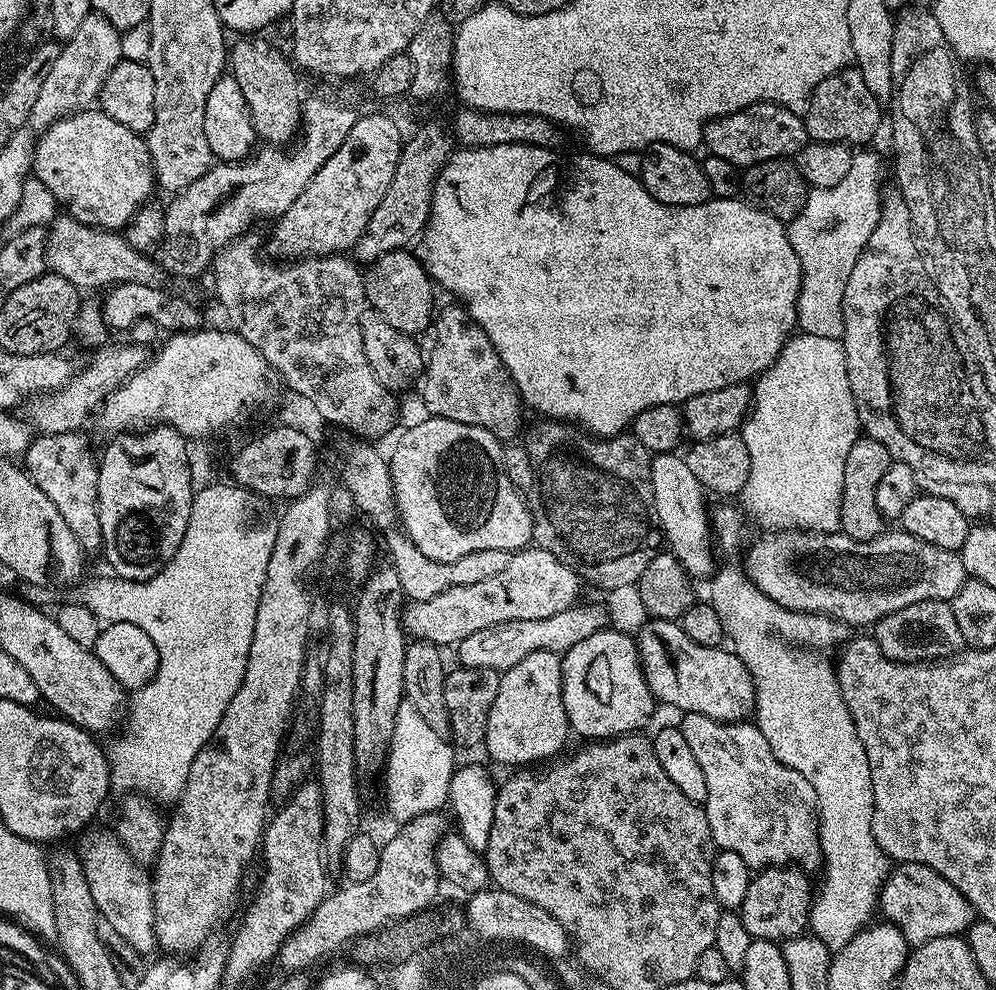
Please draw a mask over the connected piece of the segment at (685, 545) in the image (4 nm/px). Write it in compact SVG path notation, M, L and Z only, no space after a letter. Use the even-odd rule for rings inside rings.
M675 451L661 452L653 455L650 460L650 475L652 477L652 493L654 494L654 516L658 521L659 531L662 536L668 539L667 547L676 556L678 562L684 568L689 577L704 576L708 578L713 575L712 552L708 547L714 544L713 537L710 535L710 508L704 505L706 489L690 474L690 466L683 455L676 456Z

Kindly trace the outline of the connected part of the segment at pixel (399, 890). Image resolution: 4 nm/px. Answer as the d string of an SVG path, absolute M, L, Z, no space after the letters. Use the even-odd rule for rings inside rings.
M431 812L399 825L395 829L397 832L388 841L383 841L378 862L378 874L373 874L367 882L348 884L343 886L344 888L338 889L337 892L335 889L331 894L325 896L324 901L314 910L314 914L310 914L308 921L298 931L288 936L280 948L278 964L285 968L283 971L289 974L311 969L310 966L315 960L330 952L338 951L340 947L343 949L357 936L368 935L393 921L406 919L407 916L425 911L431 905L428 903L435 898L436 891L442 888L440 871L436 865L436 844L446 832L442 817L440 812Z

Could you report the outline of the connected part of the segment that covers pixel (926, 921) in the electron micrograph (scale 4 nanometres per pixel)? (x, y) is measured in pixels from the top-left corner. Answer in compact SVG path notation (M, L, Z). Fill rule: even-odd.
M897 863L889 871L887 880L880 888L878 908L881 913L884 911L883 919L894 925L898 930L902 930L902 934L908 939L909 945L912 946L925 944L934 938L959 936L967 933L968 928L974 921L974 913L968 899L954 885L946 882L946 878L942 878L942 874L930 870L930 866L922 866L921 864Z

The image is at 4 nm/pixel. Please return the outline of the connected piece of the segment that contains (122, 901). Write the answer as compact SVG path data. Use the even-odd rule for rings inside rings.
M96 828L83 833L84 845L78 848L80 862L84 866L86 882L90 886L90 895L94 898L97 913L134 950L141 954L157 951L156 928L154 926L154 898L152 897L152 881L149 873L137 861L132 859L128 849L116 835L115 831Z

